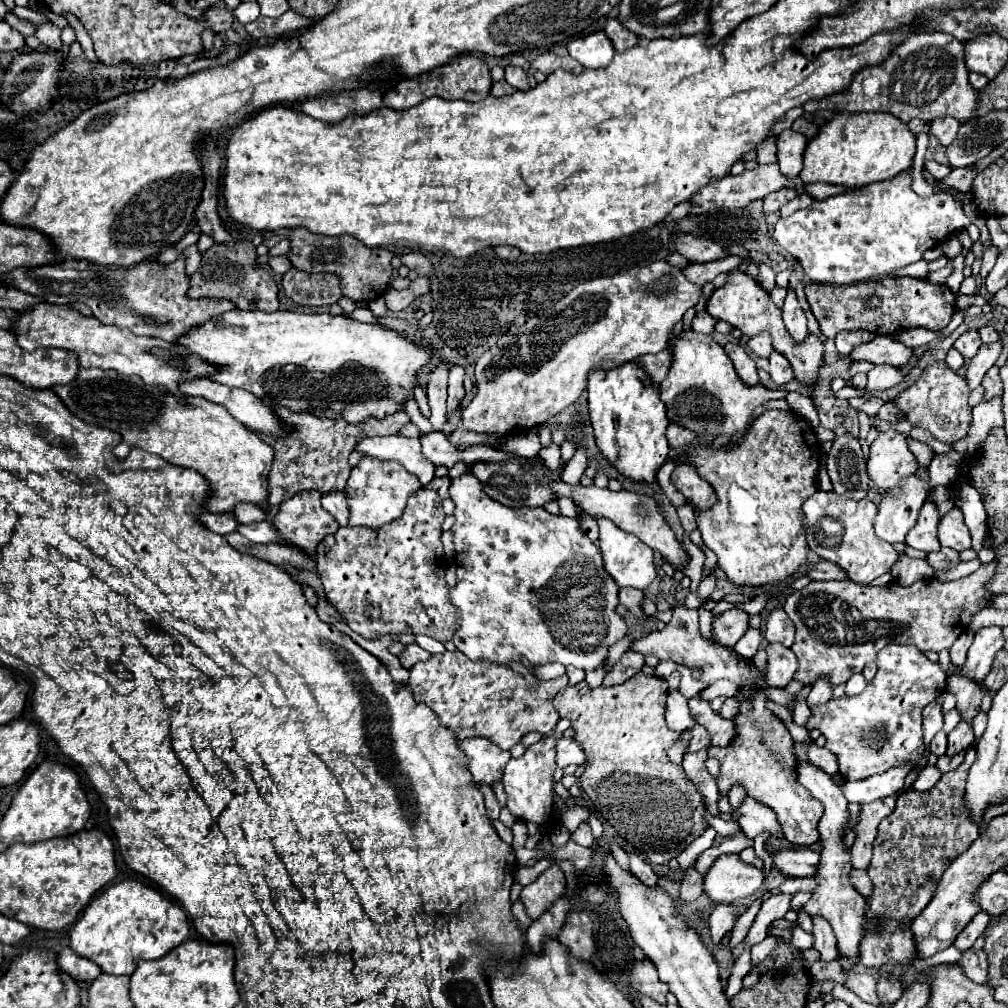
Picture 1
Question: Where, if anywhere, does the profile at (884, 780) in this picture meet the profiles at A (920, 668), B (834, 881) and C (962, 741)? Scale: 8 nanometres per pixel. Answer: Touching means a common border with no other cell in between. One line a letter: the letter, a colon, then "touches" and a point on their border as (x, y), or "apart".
A: touches (880, 773)
B: touches (842, 795)
C: apart

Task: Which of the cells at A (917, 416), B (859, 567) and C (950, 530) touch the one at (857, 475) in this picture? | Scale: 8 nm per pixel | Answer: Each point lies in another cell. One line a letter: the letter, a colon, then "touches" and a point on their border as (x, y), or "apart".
A: apart
B: touches (848, 497)
C: apart

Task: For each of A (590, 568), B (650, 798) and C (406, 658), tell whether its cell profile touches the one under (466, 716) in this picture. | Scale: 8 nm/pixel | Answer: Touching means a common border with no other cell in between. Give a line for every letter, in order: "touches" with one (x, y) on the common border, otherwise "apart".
A: touches (481, 660)
B: touches (554, 697)
C: touches (418, 661)

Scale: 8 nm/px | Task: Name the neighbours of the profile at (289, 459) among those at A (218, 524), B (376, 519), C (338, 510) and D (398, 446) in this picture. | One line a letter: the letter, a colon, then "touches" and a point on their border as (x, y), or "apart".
A: apart
B: touches (347, 479)
C: touches (333, 492)
D: touches (373, 435)

